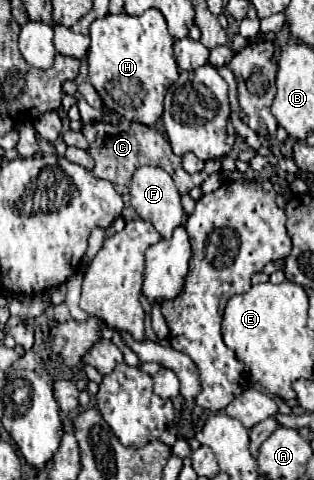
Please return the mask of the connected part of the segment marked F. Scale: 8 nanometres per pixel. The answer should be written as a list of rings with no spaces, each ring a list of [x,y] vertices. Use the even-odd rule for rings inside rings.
[[[143,166],[133,174],[133,182],[131,182],[131,206],[135,208],[135,212],[151,222],[155,226],[155,230],[163,236],[163,238],[171,238],[171,232],[181,226],[185,222],[185,210],[181,206],[181,194],[175,188],[173,178],[163,170],[163,168],[155,168],[155,166]]]

